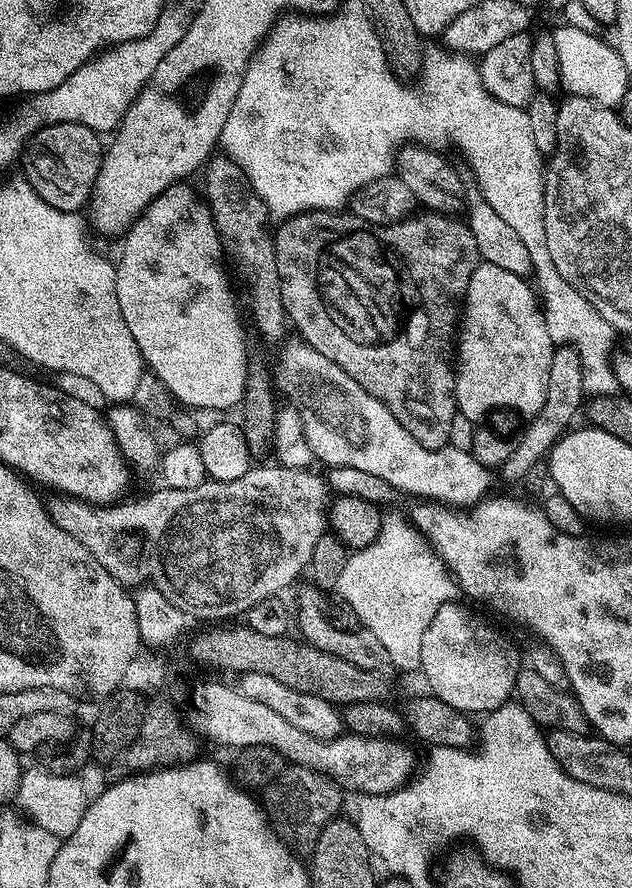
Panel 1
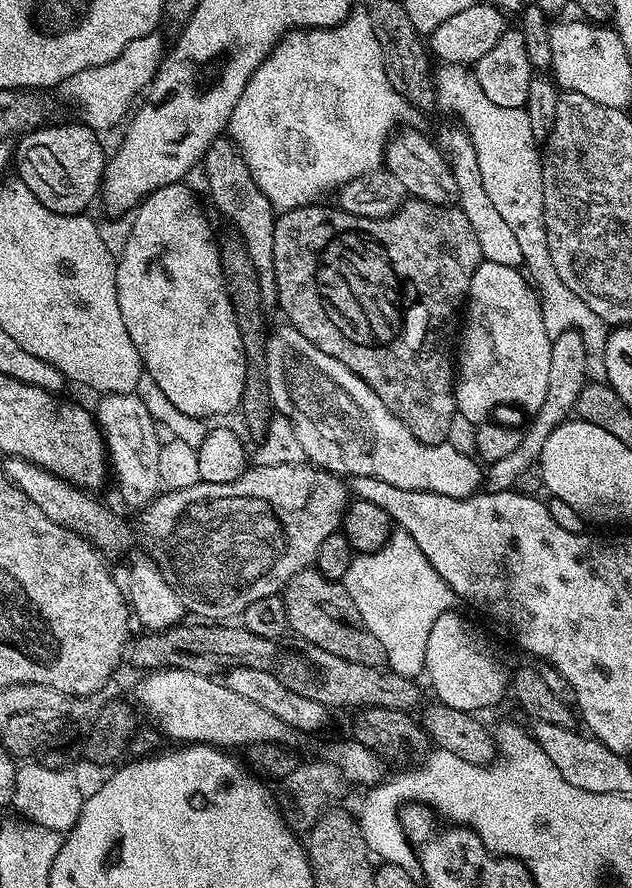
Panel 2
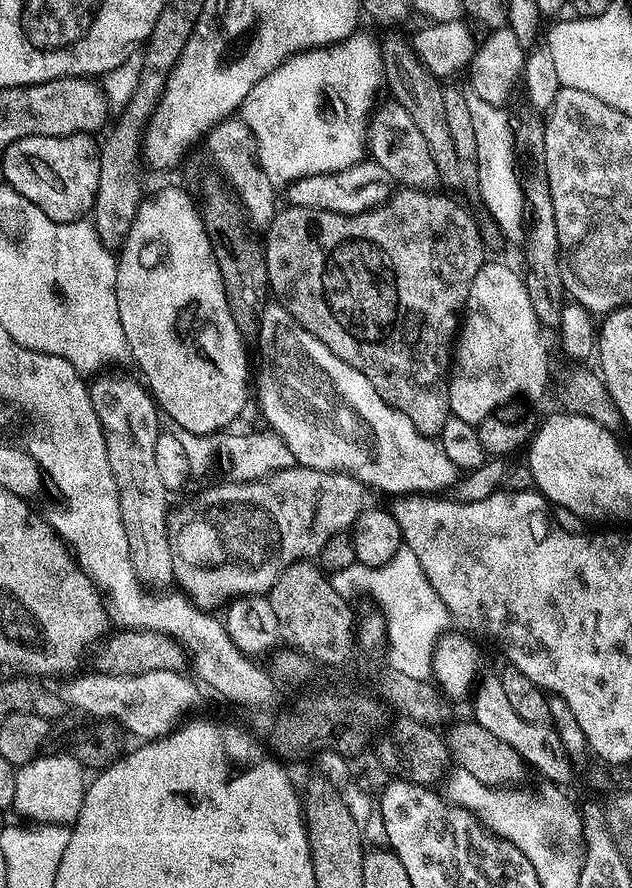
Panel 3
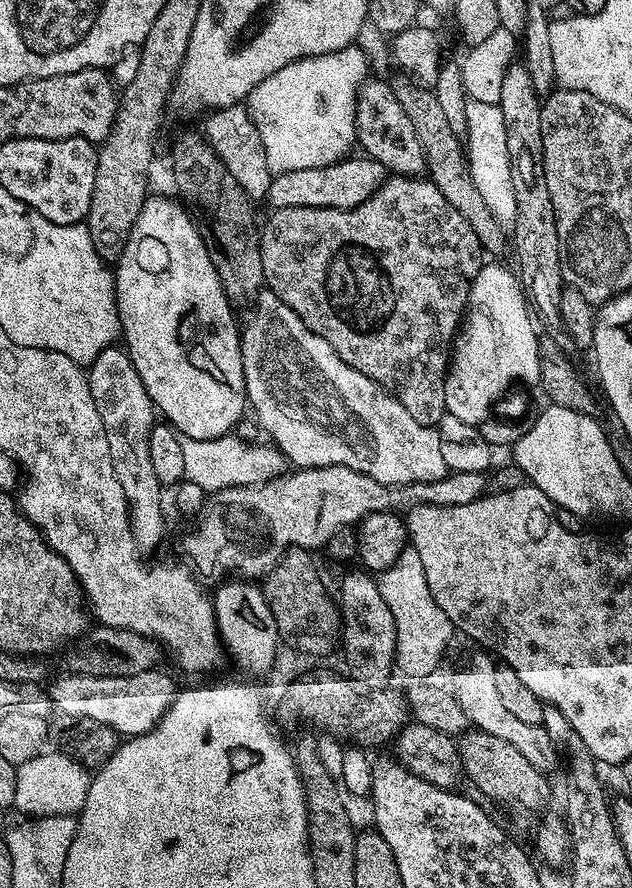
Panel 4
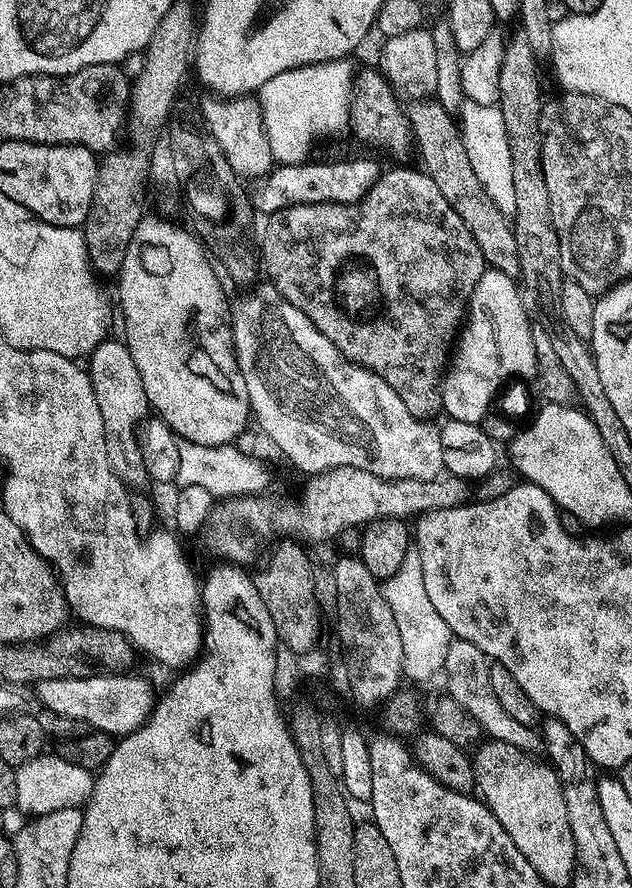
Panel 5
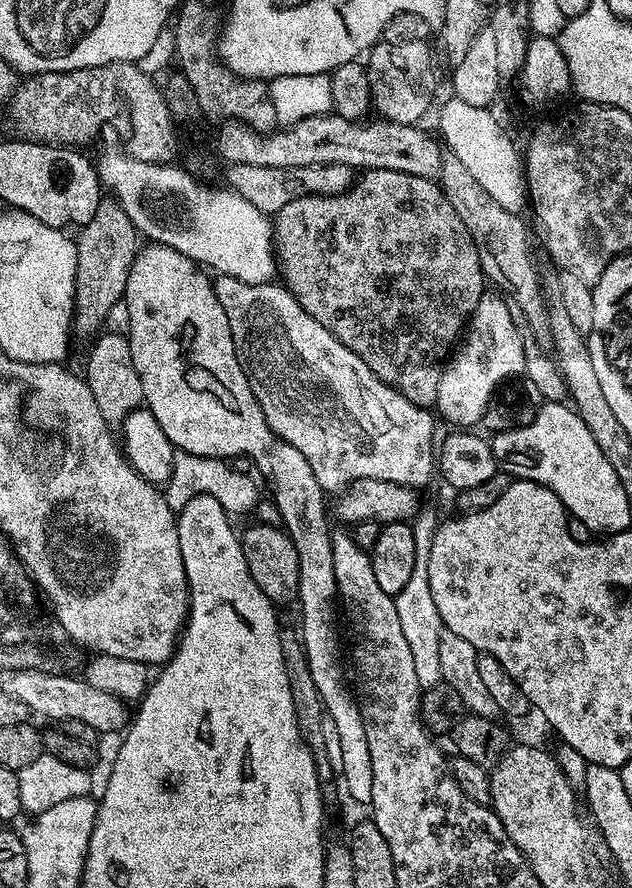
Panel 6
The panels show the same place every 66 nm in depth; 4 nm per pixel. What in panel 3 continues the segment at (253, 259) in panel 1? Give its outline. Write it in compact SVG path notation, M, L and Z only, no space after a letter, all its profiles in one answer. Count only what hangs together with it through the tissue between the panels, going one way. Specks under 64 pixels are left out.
M229 118L218 122L208 132L206 145L212 155L215 171L219 172L225 185L233 196L240 202L241 209L251 227L256 230L267 230L272 225L272 219L278 211L275 192L277 185L266 178L256 158L256 139L252 137L251 130L239 118Z

